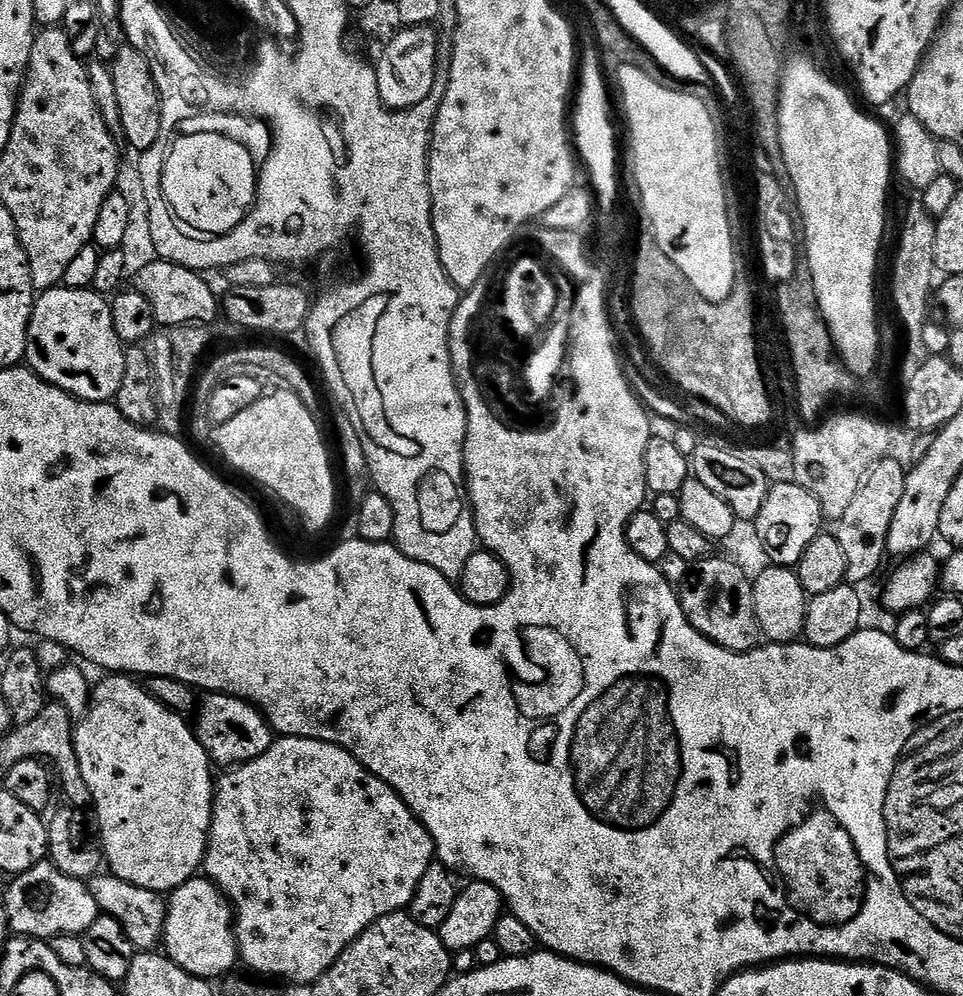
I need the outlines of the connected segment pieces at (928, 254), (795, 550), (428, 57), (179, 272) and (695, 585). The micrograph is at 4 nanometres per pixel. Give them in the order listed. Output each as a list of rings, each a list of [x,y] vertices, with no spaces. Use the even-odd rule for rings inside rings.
[[[916,202],[908,208],[908,217],[904,220],[904,229],[900,232],[900,245],[896,248],[896,265],[892,268],[892,300],[896,303],[896,312],[900,315],[900,320],[904,323],[904,332],[909,335],[922,336],[924,325],[929,323],[928,299],[933,299],[934,284],[932,279],[938,276],[936,263],[934,262],[934,238],[936,237],[936,220],[923,203]]]
[[[773,483],[768,490],[766,502],[762,502],[762,510],[756,515],[755,524],[762,544],[766,548],[771,563],[776,566],[795,566],[806,554],[806,546],[814,542],[814,538],[822,535],[825,527],[824,511],[818,506],[818,498],[810,494],[801,484]]]
[[[404,26],[392,41],[383,45],[384,53],[381,54],[380,64],[377,63],[375,69],[384,105],[393,110],[407,110],[430,94],[430,90],[438,83],[436,59],[440,56],[439,42],[441,43],[435,27]]]
[[[155,259],[152,264],[134,277],[134,288],[145,296],[154,306],[157,325],[178,327],[194,322],[207,323],[217,319],[218,292],[211,288],[195,267],[183,264],[172,264],[168,260]]]
[[[709,554],[695,561],[688,579],[679,589],[680,605],[694,630],[731,652],[748,652],[761,643],[760,623],[754,610],[753,581],[727,555]]]

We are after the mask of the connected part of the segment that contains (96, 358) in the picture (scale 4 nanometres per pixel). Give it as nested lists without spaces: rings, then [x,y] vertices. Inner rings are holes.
[[[57,286],[35,297],[24,354],[27,367],[46,383],[53,384],[77,400],[87,400],[89,404],[115,401],[118,386],[122,386],[122,374],[126,374],[125,351],[126,345],[118,338],[118,334],[114,334],[111,303],[92,288]]]

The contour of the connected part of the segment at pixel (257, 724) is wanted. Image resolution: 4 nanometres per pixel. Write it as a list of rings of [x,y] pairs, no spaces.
[[[209,692],[199,701],[194,712],[194,731],[198,742],[206,750],[209,761],[221,769],[227,770],[238,764],[245,764],[270,750],[274,742],[272,726],[259,708],[239,700],[236,696],[227,696],[221,692]]]

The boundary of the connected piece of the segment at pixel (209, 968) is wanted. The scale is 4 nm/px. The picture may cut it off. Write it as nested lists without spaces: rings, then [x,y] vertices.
[[[207,878],[187,880],[166,900],[168,917],[164,923],[163,951],[191,976],[223,978],[238,964],[234,913],[224,893]]]

